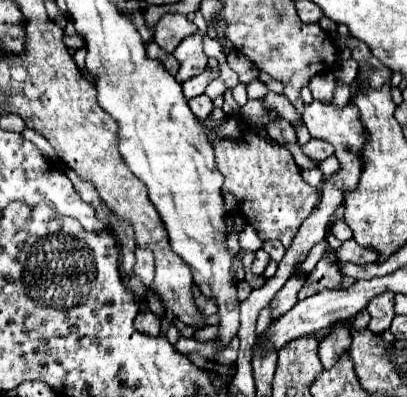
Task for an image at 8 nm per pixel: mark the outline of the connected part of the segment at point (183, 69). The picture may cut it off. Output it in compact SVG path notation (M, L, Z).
M198 30L192 36L184 38L180 42L180 46L172 52L174 58L180 62L180 70L176 74L176 80L178 82L186 82L188 78L200 74L206 68L208 56L204 54L202 40L204 40L204 34Z

